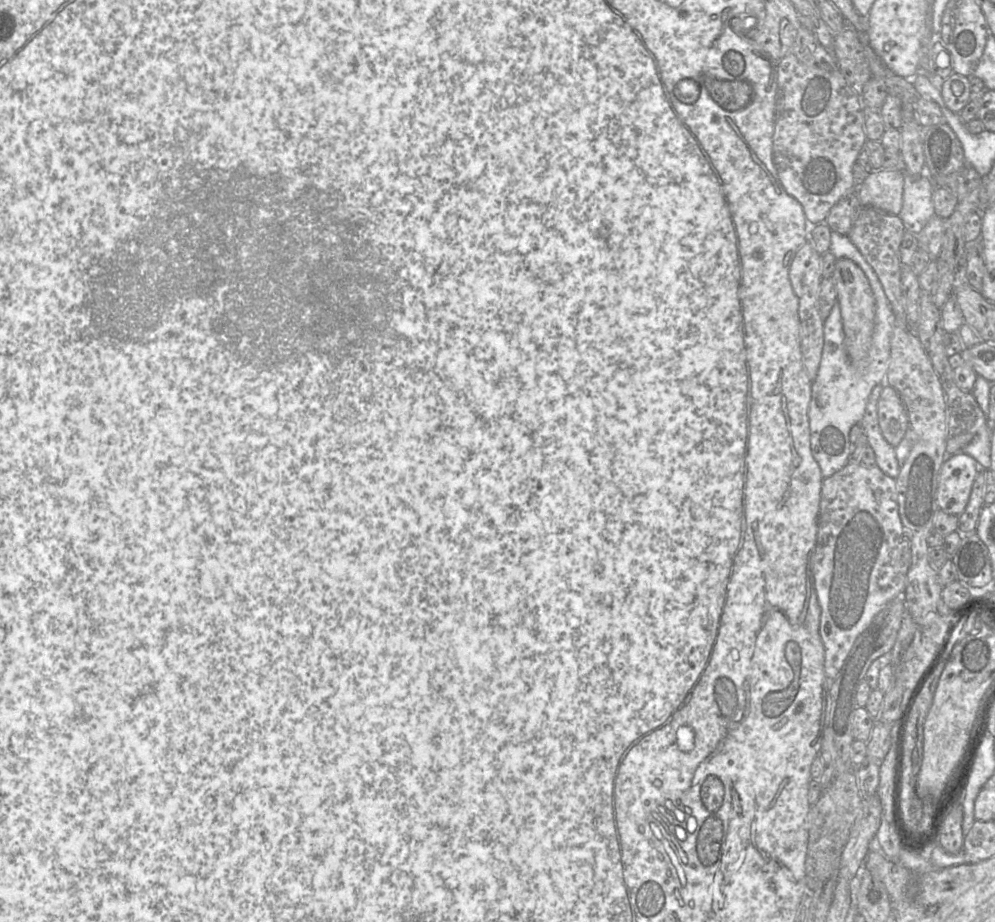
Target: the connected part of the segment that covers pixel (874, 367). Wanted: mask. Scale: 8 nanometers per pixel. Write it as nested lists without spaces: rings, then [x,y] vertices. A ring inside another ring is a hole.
[[[862,267],[860,268],[868,278],[876,301],[869,366],[864,370],[855,370],[851,365],[845,350],[840,305],[836,302],[825,320],[822,361],[818,375],[812,383],[812,396],[809,404],[811,450],[823,478],[834,475],[851,459],[853,443],[850,441],[850,430],[854,425],[861,424],[871,391],[884,379],[890,360],[890,340],[895,315],[892,315],[890,303],[880,282],[876,282],[874,277],[866,273]]]

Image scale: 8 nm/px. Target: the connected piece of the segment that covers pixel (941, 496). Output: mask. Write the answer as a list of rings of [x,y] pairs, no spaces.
[[[965,452],[946,457],[937,483],[936,497],[940,510],[957,516],[965,510],[978,470],[976,460]]]

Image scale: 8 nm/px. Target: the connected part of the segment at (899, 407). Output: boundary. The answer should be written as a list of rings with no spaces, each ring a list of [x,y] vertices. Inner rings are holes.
[[[882,384],[883,390],[878,401],[878,422],[886,441],[897,447],[904,438],[909,426],[909,418],[898,392],[888,384]]]

